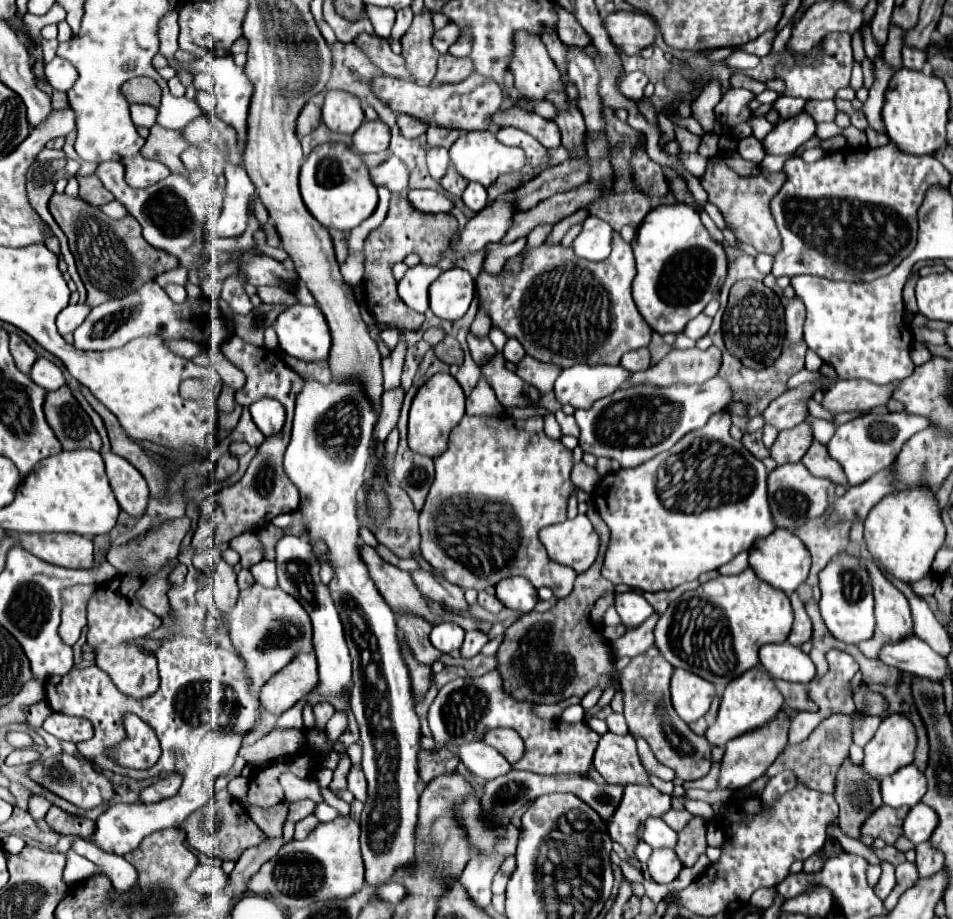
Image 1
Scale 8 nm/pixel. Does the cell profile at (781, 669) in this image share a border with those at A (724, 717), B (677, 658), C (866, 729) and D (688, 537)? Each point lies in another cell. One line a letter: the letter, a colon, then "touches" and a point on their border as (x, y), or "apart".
A: touches (766, 671)
B: touches (763, 645)
C: apart
D: apart

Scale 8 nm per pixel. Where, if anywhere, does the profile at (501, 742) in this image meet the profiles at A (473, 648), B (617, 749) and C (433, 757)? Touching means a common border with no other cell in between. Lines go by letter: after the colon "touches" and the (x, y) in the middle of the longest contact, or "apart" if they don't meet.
A: apart
B: apart
C: apart

